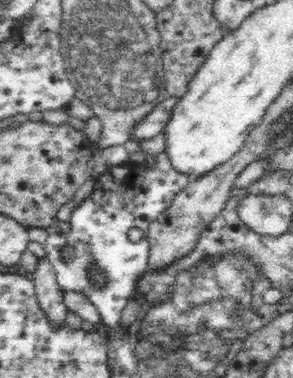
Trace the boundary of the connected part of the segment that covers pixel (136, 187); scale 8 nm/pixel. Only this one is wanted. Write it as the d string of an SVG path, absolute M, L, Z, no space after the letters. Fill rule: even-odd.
M160 151L154 161L144 164L130 164L130 175L132 181L126 181L124 187L114 187L114 167L108 165L108 169L95 179L96 185L93 185L93 190L84 199L78 203L78 207L72 209L70 215L70 231L66 234L49 234L46 241L43 243L44 251L46 251L45 258L52 264L55 271L55 278L59 285L60 291L63 293L76 292L84 294L97 309L100 314L101 321L104 325L108 325L114 329L119 322L120 311L126 305L128 299L131 298L137 290L138 279L147 271L148 256L150 249L150 242L148 236L140 237L138 241L130 239L130 229L140 229L142 233L147 234L150 223L158 218L163 211L166 211L177 193L180 193L190 182L194 180L191 175L181 173L176 166L169 153ZM64 249L71 249L71 258L64 258ZM94 262L96 266L100 266L102 270L106 271L108 281L104 285L91 285L87 282L87 265Z

